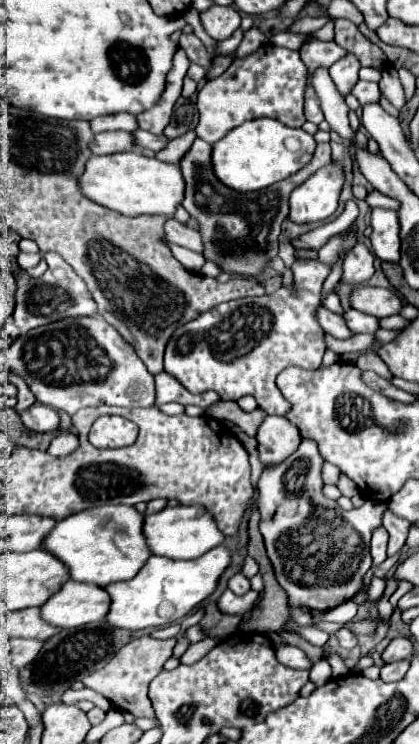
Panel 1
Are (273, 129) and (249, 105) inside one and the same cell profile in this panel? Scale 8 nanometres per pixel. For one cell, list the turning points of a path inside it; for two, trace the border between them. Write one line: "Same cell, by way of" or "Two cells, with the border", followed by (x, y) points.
Two cells, with the border (213, 145), (215, 142), (222, 140), (233, 128), (238, 128), (241, 124), (255, 118), (274, 118), (291, 128), (302, 128)

